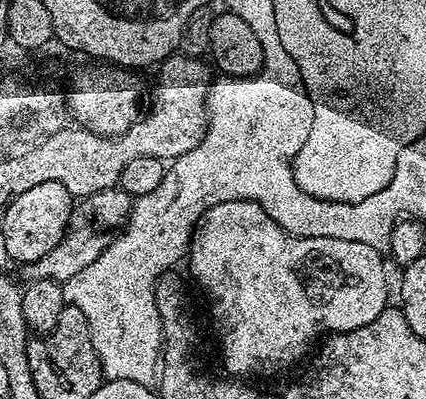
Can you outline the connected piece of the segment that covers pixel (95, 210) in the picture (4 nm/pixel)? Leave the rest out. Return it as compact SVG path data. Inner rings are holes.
M117 188L96 192L92 196L75 201L74 211L70 214L70 223L56 248L48 252L35 262L25 263L27 283L36 280L52 280L53 282L67 282L72 280L79 272L84 272L92 260L96 260L108 248L108 244L114 239L115 234L126 224L130 216L132 199L129 194Z

